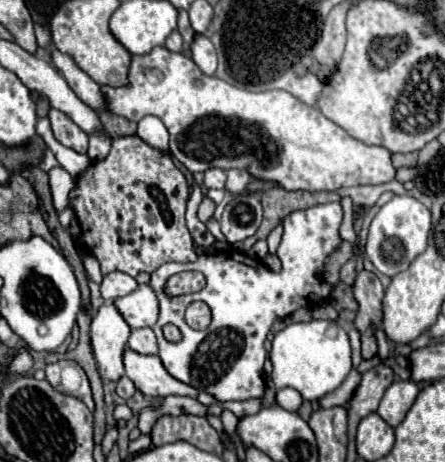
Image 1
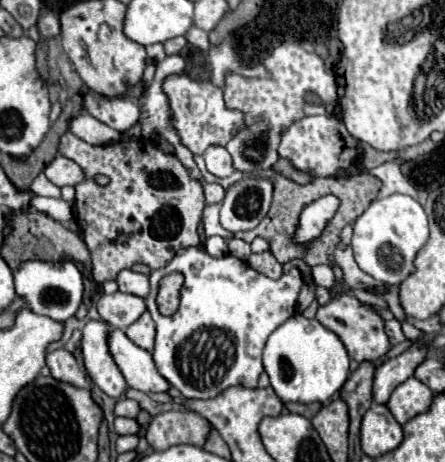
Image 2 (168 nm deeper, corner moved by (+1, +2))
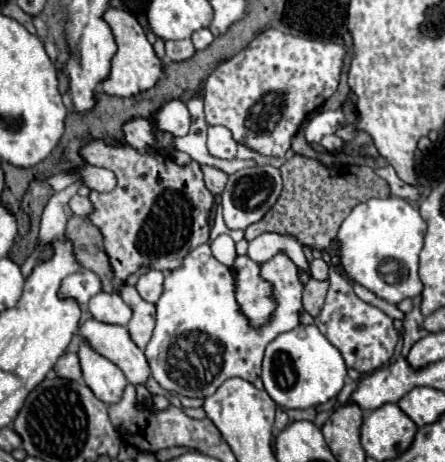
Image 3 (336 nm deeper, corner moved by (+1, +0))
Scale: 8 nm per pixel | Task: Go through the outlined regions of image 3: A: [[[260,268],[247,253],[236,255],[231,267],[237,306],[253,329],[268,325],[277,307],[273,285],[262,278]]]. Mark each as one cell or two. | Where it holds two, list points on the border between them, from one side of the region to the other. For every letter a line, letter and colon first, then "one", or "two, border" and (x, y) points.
A: one

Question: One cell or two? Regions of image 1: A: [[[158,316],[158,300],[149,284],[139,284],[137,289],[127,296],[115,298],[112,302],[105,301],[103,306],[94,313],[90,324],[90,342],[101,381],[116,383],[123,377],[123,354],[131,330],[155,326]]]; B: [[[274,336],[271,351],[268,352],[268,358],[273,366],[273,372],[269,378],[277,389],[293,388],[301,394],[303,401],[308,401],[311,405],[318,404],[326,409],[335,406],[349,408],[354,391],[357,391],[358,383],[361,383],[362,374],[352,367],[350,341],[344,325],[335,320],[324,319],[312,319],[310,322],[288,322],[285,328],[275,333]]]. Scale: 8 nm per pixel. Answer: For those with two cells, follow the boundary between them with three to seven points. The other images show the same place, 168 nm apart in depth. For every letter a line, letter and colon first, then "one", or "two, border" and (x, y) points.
A: two, border (112, 302), (116, 311), (131, 329)
B: two, border (352, 367), (344, 380), (333, 391), (324, 395), (317, 403)

